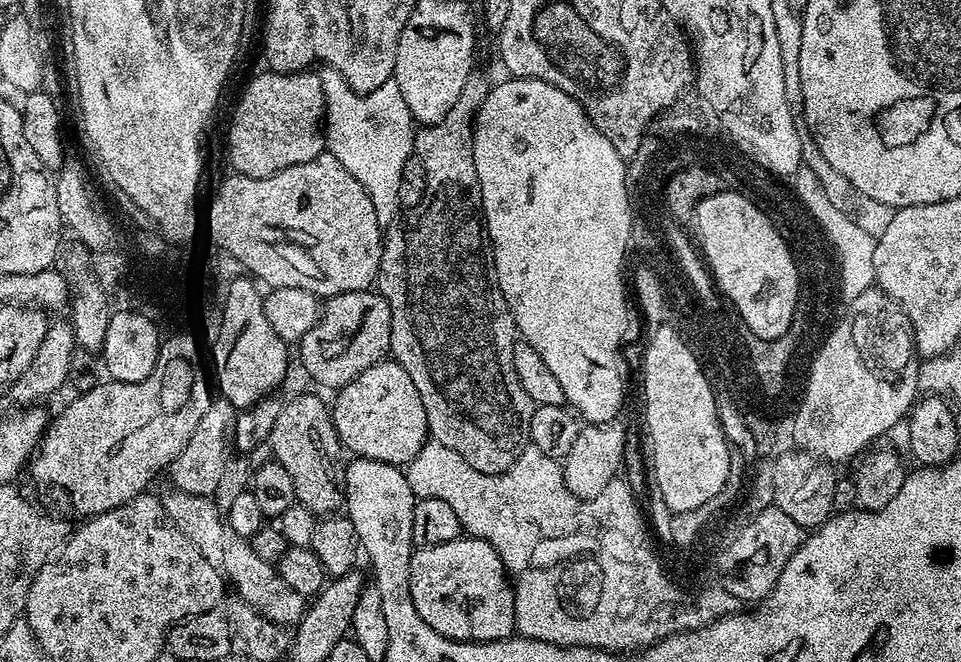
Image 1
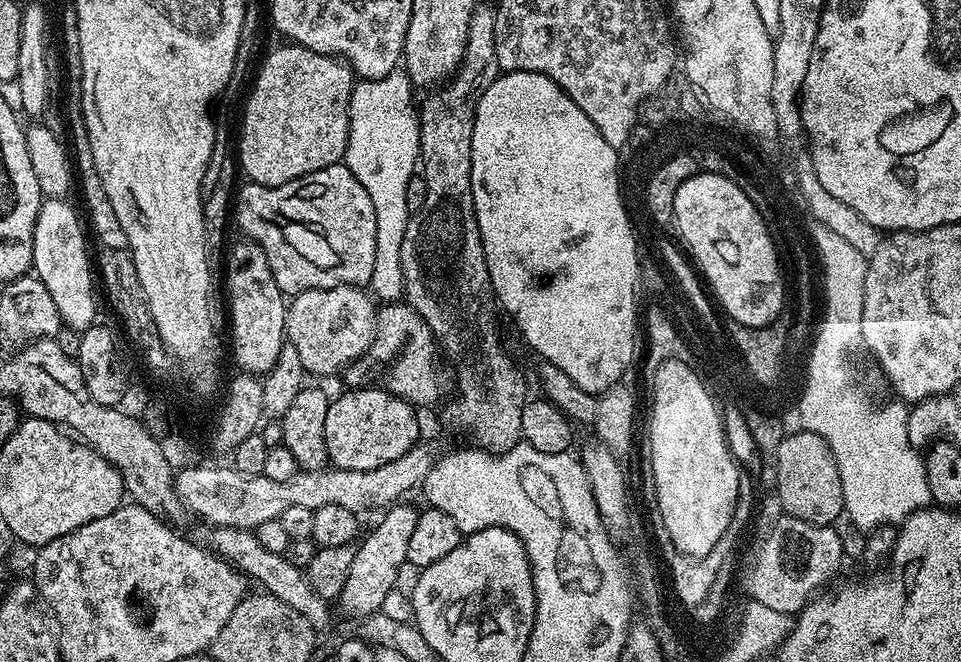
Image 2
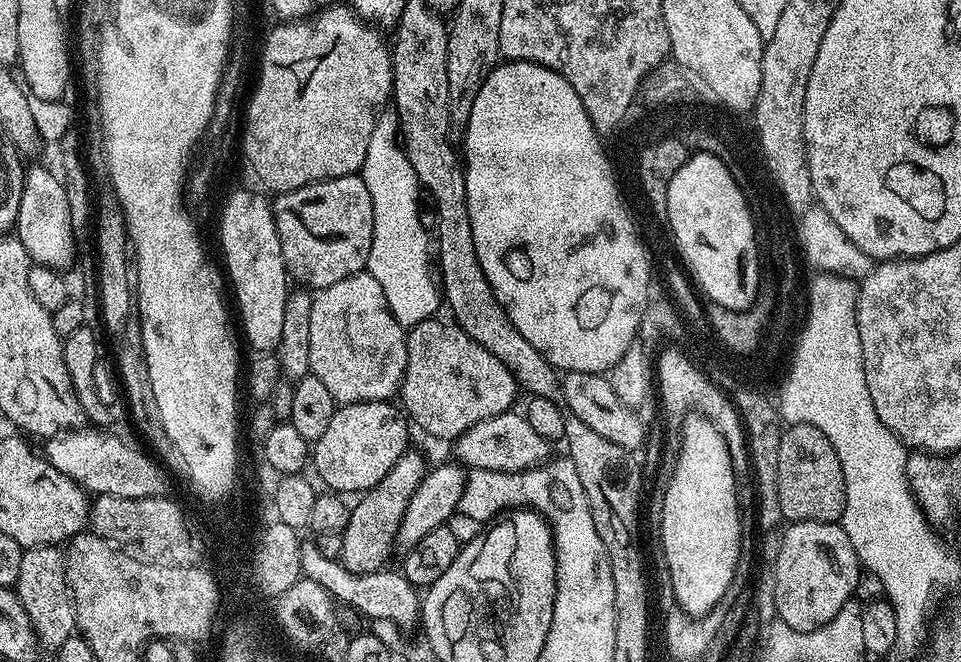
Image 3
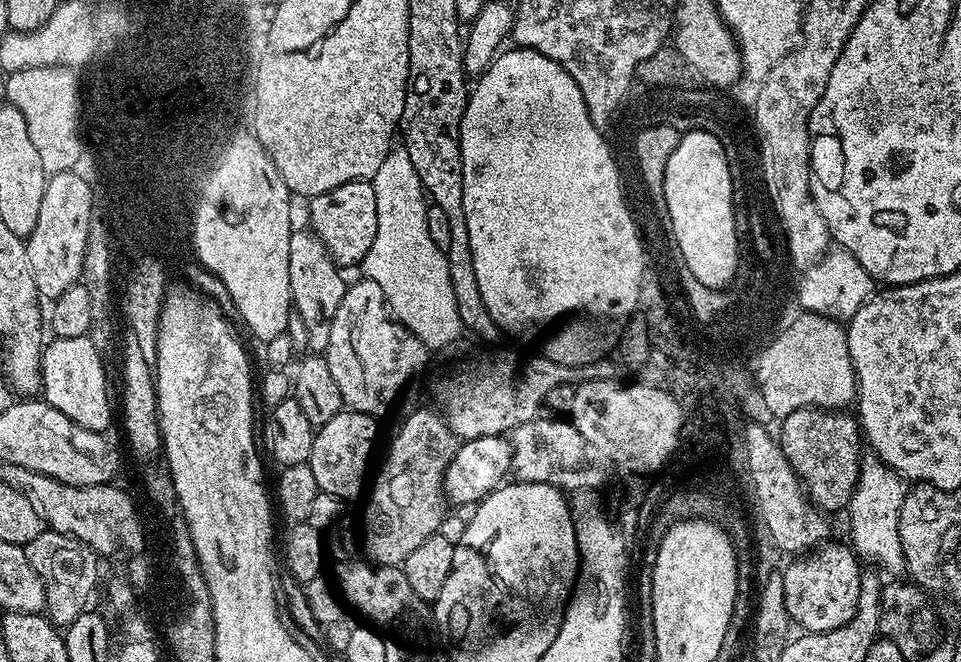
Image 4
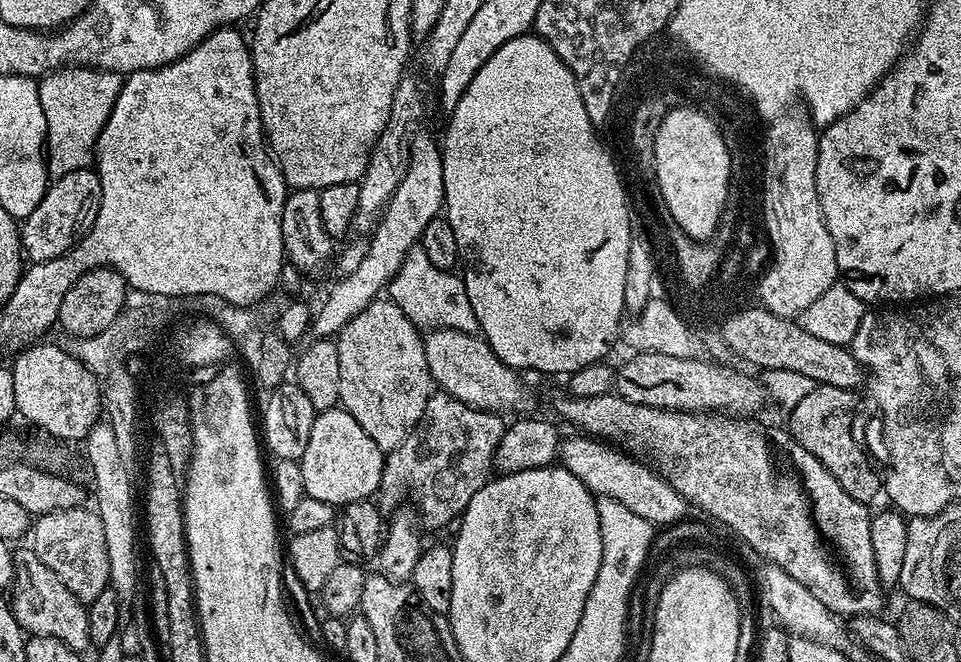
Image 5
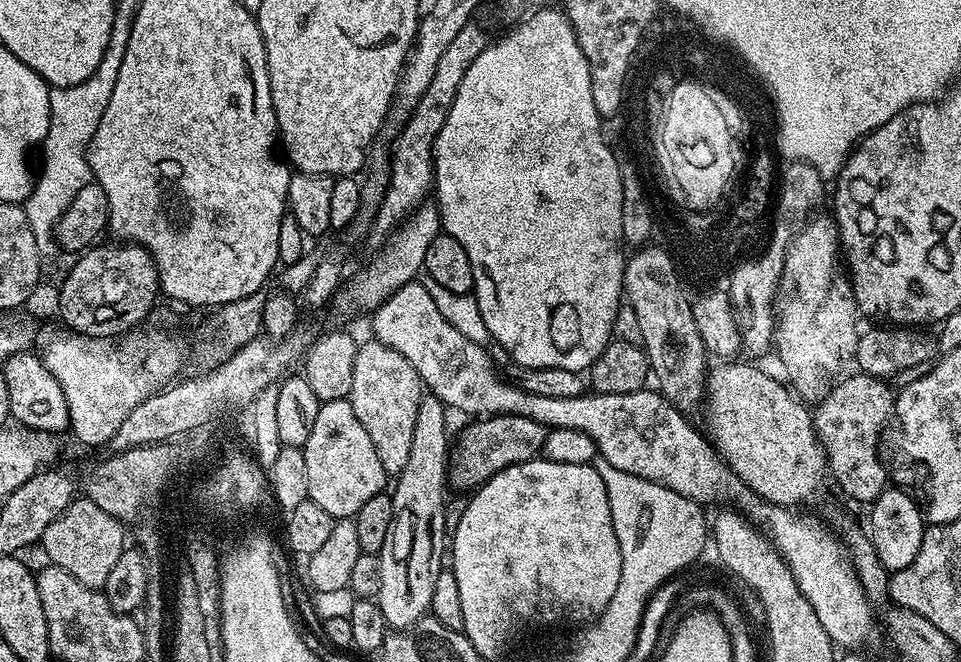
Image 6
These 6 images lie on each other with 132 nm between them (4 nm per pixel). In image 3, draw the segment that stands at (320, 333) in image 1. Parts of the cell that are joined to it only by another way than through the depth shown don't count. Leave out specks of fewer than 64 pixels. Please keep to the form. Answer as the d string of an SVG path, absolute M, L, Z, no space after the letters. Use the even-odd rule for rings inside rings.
M433 318L407 329L408 361L398 400L402 408L404 403L403 411L415 427L417 424L426 435L433 436L436 440L452 442L457 436L470 430L470 426L509 411L515 405L512 403L516 400L518 385L510 370L506 370L506 366L502 366L502 362L498 362L498 358L494 358L490 350L478 346L478 342L474 342L474 338L470 338L470 334L466 334L466 330L462 330L454 322L447 323L443 324L440 318Z

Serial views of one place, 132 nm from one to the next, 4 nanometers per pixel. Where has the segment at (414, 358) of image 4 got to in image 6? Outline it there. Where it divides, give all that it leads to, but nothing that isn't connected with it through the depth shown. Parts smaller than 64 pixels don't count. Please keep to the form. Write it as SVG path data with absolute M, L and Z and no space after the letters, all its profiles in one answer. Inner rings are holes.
M369 339L369 344L361 343L354 358L354 378L350 381L348 399L352 402L354 415L370 434L374 450L389 477L399 476L410 459L410 438L414 434L414 422L418 418L418 402L422 395L422 385L418 370L390 346L379 340Z

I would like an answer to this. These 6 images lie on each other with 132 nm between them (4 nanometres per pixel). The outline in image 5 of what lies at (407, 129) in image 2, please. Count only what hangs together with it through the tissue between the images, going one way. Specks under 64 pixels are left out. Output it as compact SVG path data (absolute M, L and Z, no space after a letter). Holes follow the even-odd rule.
M419 246L409 249L405 254L401 268L389 281L386 292L398 310L402 310L402 314L406 314L406 318L410 318L417 329L449 328L473 334L480 331L478 318L474 318L474 310L470 310L470 302L466 298L463 279L455 271L434 266L434 262L426 258L423 248Z

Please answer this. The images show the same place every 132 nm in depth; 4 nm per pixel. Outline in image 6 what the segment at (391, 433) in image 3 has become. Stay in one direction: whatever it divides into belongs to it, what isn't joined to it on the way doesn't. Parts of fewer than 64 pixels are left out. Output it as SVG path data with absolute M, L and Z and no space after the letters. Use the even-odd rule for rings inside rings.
M325 400L318 410L318 418L314 418L314 430L310 430L310 438L304 443L304 457L306 458L306 478L308 479L308 498L318 502L326 514L334 518L352 518L362 505L374 494L385 491L384 483L390 480L384 471L378 453L374 450L374 442L370 442L370 434L358 417L354 415L351 400Z

